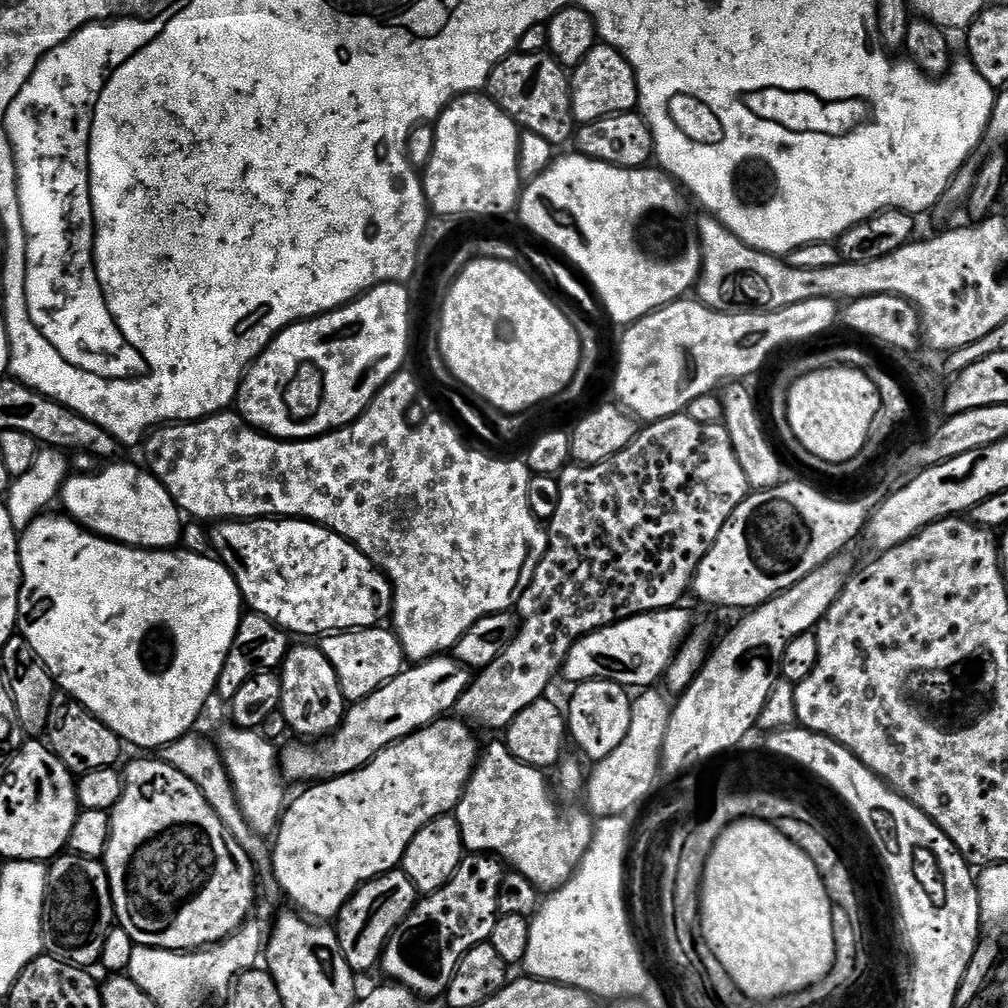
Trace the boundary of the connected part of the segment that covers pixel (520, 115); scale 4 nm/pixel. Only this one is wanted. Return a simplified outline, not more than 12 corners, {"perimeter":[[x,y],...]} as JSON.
{"perimeter":[[515,51],[487,95],[553,146],[573,139],[572,85],[547,51]]}

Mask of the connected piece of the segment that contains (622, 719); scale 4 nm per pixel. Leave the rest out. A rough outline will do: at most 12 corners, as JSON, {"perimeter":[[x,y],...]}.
{"perimeter":[[613,680],[575,685],[571,743],[606,758],[630,730],[632,696]]}

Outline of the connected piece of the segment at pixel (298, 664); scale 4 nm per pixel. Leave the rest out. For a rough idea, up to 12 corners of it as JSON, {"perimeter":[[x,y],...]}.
{"perimeter":[[291,645],[279,715],[300,738],[328,738],[346,701],[330,658]]}

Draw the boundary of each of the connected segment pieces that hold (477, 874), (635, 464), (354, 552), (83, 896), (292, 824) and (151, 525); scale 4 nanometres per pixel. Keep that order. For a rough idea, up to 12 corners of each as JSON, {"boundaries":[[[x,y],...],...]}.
{"boundaries":[[[465,855],[417,899],[379,967],[443,997],[460,959],[491,941],[505,865]],[[723,423],[569,466],[516,637],[455,715],[507,729],[583,636],[677,607],[750,494]],[[299,518],[226,520],[212,552],[293,637],[375,628],[392,583]],[[104,861],[47,865],[44,952],[100,963],[116,918]],[[421,730],[305,787],[271,845],[280,891],[331,921],[455,813],[476,736]],[[69,475],[63,511],[132,548],[172,550],[185,521],[157,476]]]}

